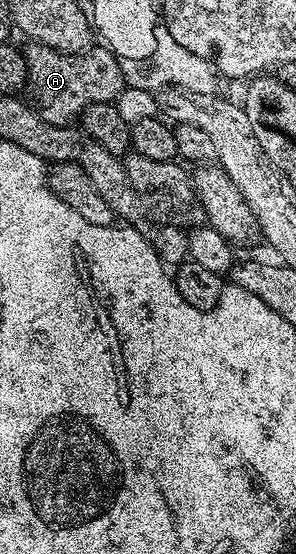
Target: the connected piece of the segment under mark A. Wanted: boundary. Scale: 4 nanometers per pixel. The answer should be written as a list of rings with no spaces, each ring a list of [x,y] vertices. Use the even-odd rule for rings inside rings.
[[[29,44],[23,53],[27,64],[25,90],[38,116],[56,126],[76,123],[88,106],[116,103],[127,83],[119,68],[118,57],[108,48],[90,49],[80,54],[63,54],[46,46]]]

